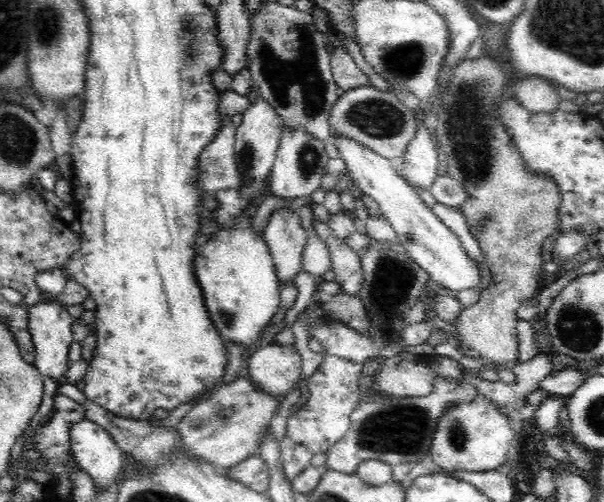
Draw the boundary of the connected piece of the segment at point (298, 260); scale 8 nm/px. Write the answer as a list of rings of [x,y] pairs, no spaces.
[[[276,210],[263,230],[280,285],[287,285],[302,270],[302,251],[307,239],[299,211]]]

